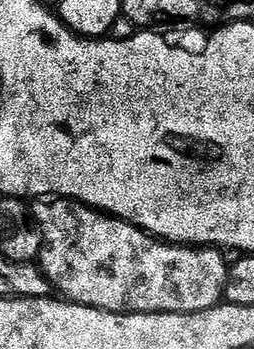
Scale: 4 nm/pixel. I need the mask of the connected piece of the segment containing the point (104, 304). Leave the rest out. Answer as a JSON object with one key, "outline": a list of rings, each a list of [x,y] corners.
{"outline":[[[44,195],[35,198],[32,210],[42,238],[36,262],[48,277],[51,288],[63,300],[117,315],[191,315],[204,313],[223,302],[230,263],[219,248],[163,243],[128,221],[105,215],[95,207],[69,197]]]}

